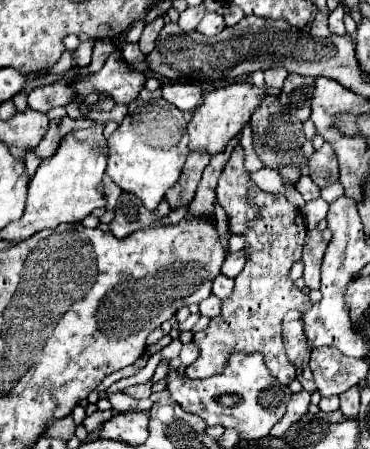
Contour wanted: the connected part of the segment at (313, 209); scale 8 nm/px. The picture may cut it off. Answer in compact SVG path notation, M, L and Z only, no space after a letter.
M315 198L315 200L307 202L305 208L301 210L301 214L305 216L307 228L317 228L317 224L325 218L327 208L329 208L329 204L327 204L323 198Z

